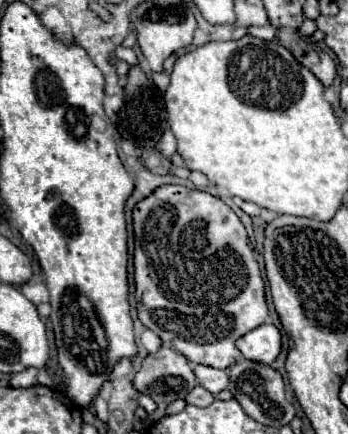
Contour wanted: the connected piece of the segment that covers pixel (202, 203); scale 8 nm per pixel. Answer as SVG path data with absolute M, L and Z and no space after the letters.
M163 185L133 207L133 235L133 279L141 323L155 331L167 347L187 357L191 365L203 363L227 369L239 363L243 355L235 347L235 341L247 331L263 325L267 319L265 285L239 217L221 199L205 191L181 185Z

